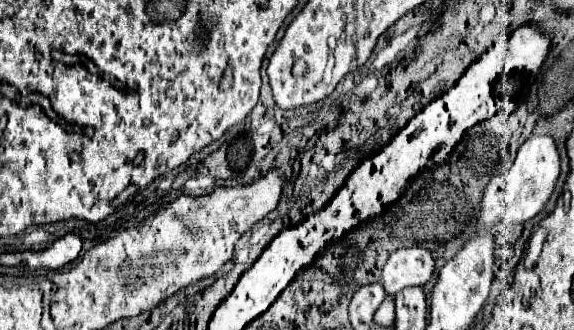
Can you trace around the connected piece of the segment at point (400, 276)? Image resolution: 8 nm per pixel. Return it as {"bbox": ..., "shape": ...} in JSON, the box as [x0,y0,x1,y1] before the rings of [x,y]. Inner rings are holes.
{"bbox":[382,246,434,294],"shape":[[[422,246],[398,248],[390,254],[384,272],[382,284],[390,294],[396,294],[408,286],[422,286],[434,276],[434,258]]]}

